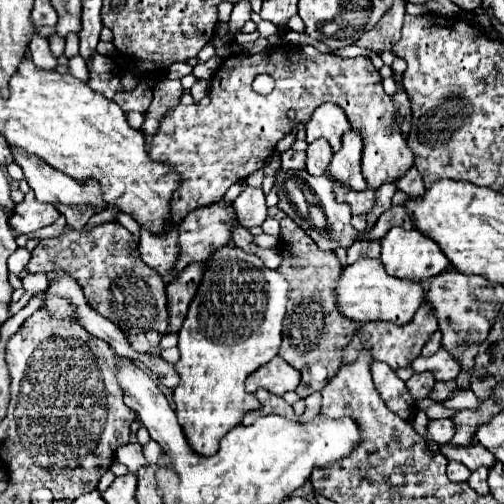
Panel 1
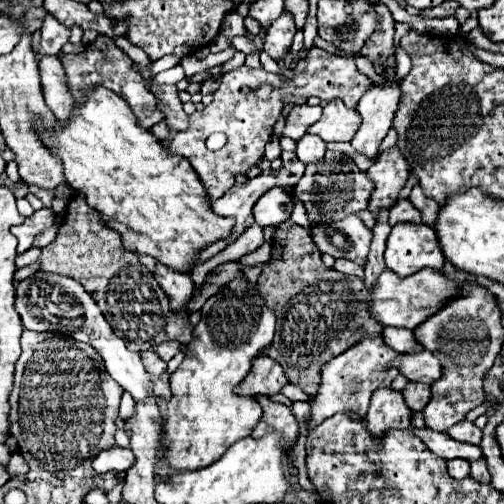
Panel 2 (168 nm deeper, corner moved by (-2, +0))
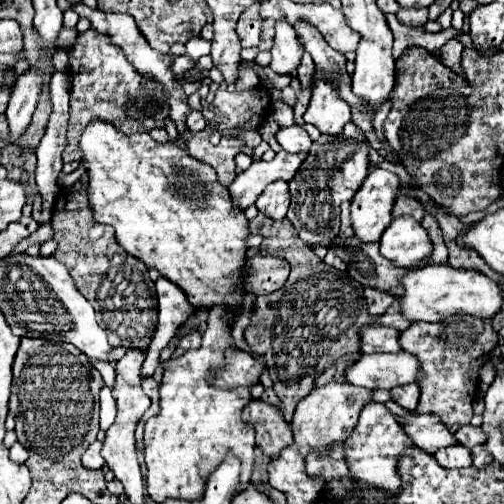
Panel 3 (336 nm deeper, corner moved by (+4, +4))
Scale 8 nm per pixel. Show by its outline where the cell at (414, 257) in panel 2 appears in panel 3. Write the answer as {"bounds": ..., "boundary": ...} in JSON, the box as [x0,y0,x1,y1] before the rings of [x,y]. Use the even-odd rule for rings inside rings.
{"bounds":[379,215,433,269],"boundary":[[[401,215],[391,221],[379,239],[381,255],[393,265],[411,269],[433,253],[433,243],[425,233],[423,225],[411,215]]]}

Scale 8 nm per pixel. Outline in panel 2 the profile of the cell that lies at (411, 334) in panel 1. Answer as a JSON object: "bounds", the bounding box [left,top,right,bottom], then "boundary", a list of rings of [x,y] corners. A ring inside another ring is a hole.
{"bounds":[307,337,399,433],"boundary":[[[365,337],[359,341],[355,347],[347,349],[339,357],[331,359],[323,371],[321,371],[321,383],[317,389],[317,395],[311,399],[311,413],[307,421],[307,433],[313,431],[317,425],[321,425],[325,419],[333,417],[335,413],[355,413],[359,419],[365,419],[367,409],[369,409],[369,399],[373,391],[379,387],[389,387],[391,381],[399,375],[397,369],[387,369],[387,365],[395,359],[395,351],[387,349],[383,345],[381,337]]]}

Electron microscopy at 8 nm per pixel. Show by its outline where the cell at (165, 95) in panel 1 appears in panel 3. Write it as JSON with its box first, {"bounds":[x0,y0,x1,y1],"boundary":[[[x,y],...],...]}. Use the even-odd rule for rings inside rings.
{"bounds":[185,111,205,131],"boundary":[[[189,111],[187,113],[187,119],[185,119],[185,125],[189,131],[199,131],[199,129],[205,129],[205,117],[199,113],[199,111]]]}

